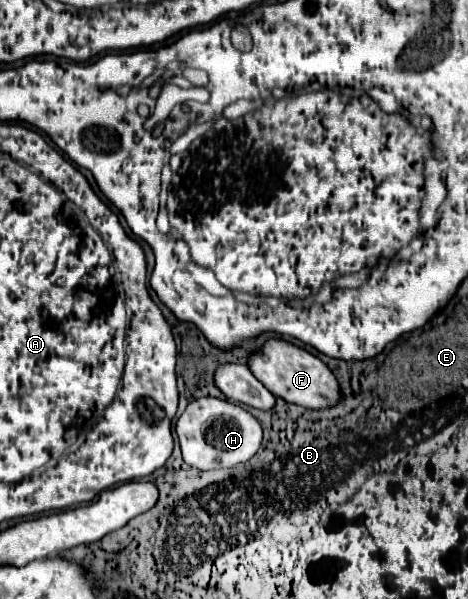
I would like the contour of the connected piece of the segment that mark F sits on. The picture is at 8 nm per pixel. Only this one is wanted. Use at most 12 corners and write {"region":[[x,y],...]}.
{"region":[[269,339],[249,369],[273,395],[307,409],[341,403],[321,359]]}

